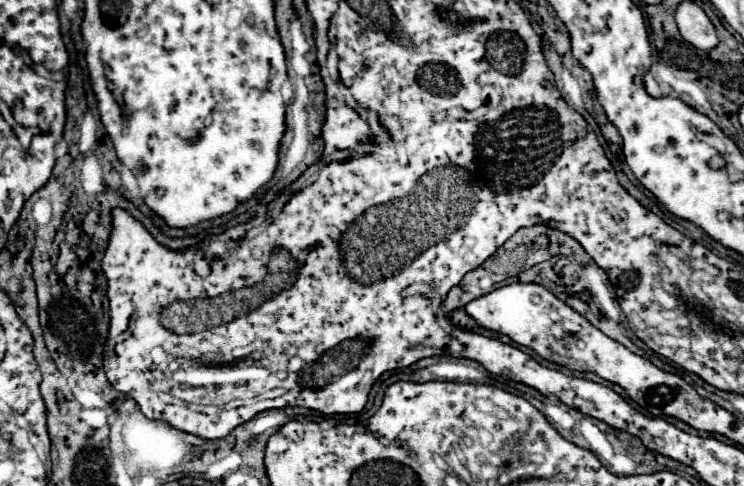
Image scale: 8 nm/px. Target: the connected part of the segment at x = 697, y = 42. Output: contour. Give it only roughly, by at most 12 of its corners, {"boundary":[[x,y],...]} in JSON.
{"boundary":[[693,1],[677,7],[681,37],[701,51],[719,43],[713,23]]}

